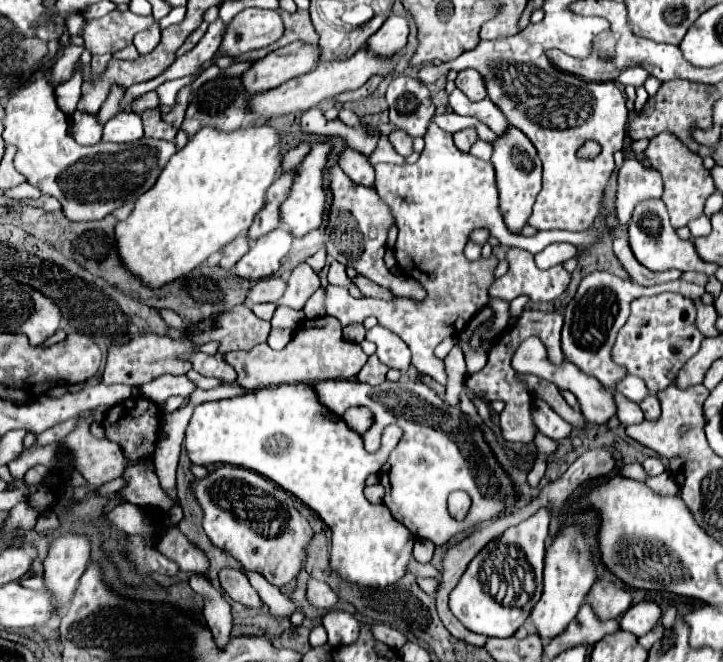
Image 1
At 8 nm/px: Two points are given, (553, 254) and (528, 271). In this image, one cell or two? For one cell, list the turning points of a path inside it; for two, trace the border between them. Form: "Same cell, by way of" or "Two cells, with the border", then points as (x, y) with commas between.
Two cells, with the border (534, 255), (536, 266), (538, 266), (540, 270), (549, 270), (550, 268), (552, 268), (552, 266), (563, 264)

